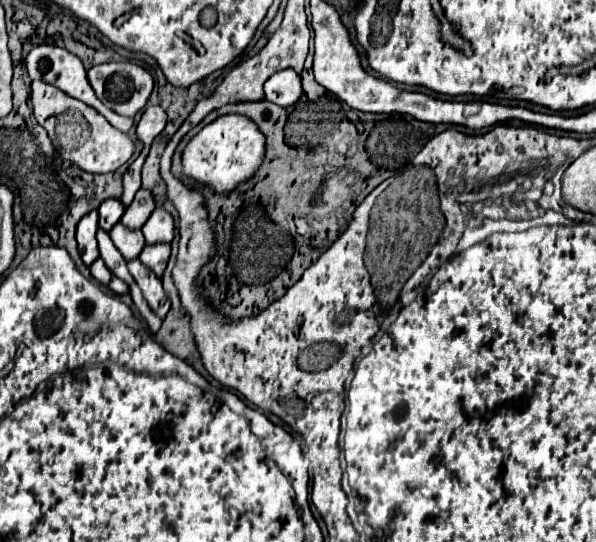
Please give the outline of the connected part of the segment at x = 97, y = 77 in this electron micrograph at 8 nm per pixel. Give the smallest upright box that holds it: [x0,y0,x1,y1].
[87,62,153,118]

